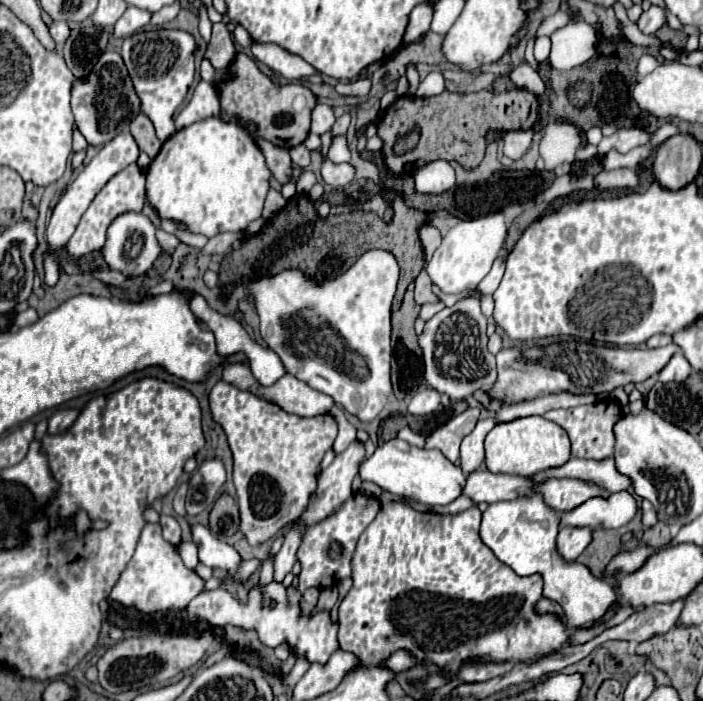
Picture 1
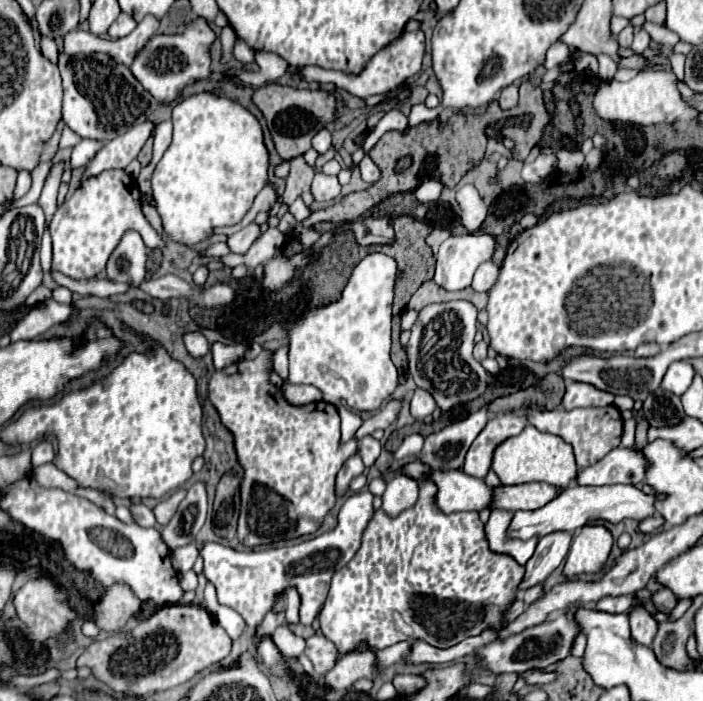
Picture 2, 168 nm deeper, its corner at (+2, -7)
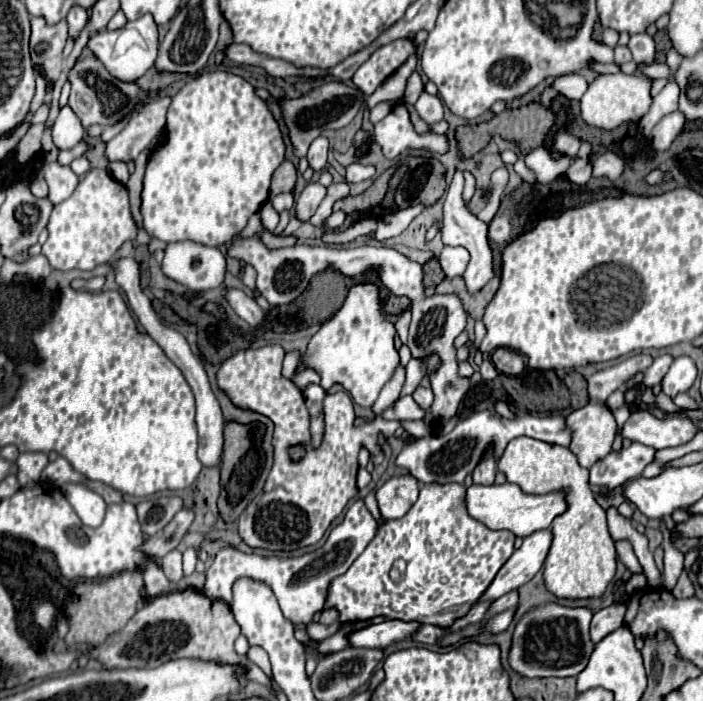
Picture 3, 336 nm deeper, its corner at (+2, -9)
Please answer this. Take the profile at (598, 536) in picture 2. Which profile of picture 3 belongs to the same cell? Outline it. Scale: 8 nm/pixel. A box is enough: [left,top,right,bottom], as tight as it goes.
[498,436,616,598]

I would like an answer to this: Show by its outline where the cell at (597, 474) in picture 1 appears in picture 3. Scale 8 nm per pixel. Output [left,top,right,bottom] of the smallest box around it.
[590,442,656,488]

